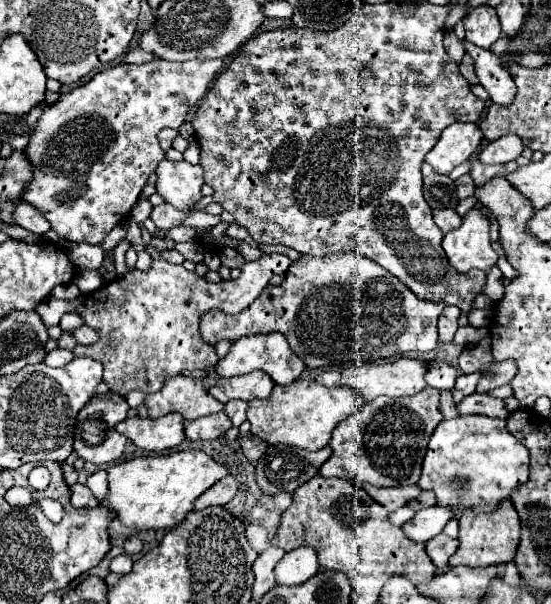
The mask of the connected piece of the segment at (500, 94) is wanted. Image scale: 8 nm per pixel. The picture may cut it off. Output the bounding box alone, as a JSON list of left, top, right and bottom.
[462,39,516,105]

